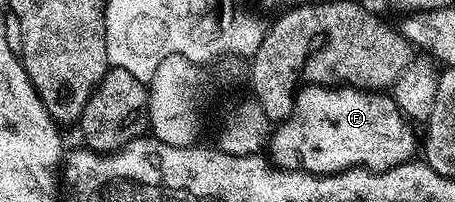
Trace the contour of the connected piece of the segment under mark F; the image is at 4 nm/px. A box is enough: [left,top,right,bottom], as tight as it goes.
[267,82,419,176]

